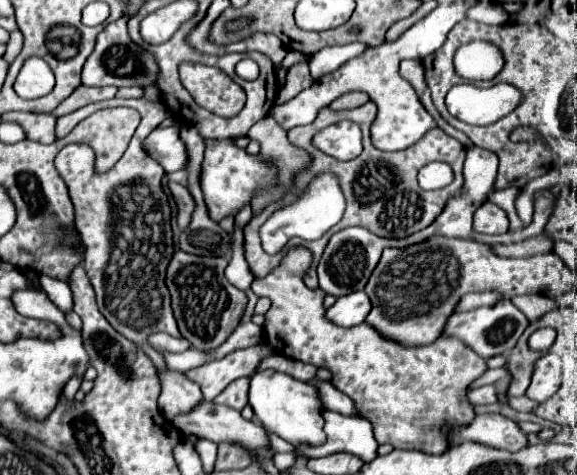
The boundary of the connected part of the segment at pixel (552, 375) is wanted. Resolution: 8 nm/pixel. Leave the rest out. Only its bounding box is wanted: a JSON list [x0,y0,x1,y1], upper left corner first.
[527,353,561,403]

